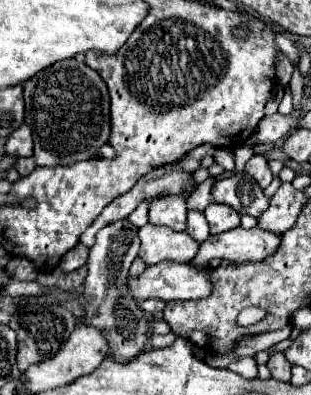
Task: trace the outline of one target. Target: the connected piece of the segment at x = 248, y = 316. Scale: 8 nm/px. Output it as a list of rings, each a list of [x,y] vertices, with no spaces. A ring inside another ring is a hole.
[[[249,307],[239,313],[239,325],[253,325],[259,319],[263,319],[263,309],[257,309],[257,307]]]

